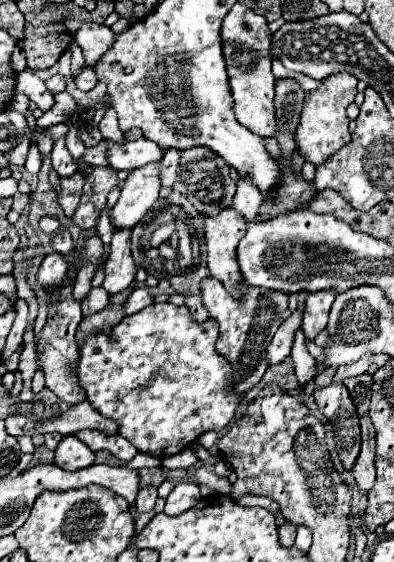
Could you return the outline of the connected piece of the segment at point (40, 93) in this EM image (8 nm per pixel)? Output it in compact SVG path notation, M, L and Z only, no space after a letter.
M20 71L16 73L16 93L24 93L30 101L34 101L38 105L38 109L48 111L54 105L54 97L50 95L50 91L46 89L44 81L40 77L36 77L32 71Z

